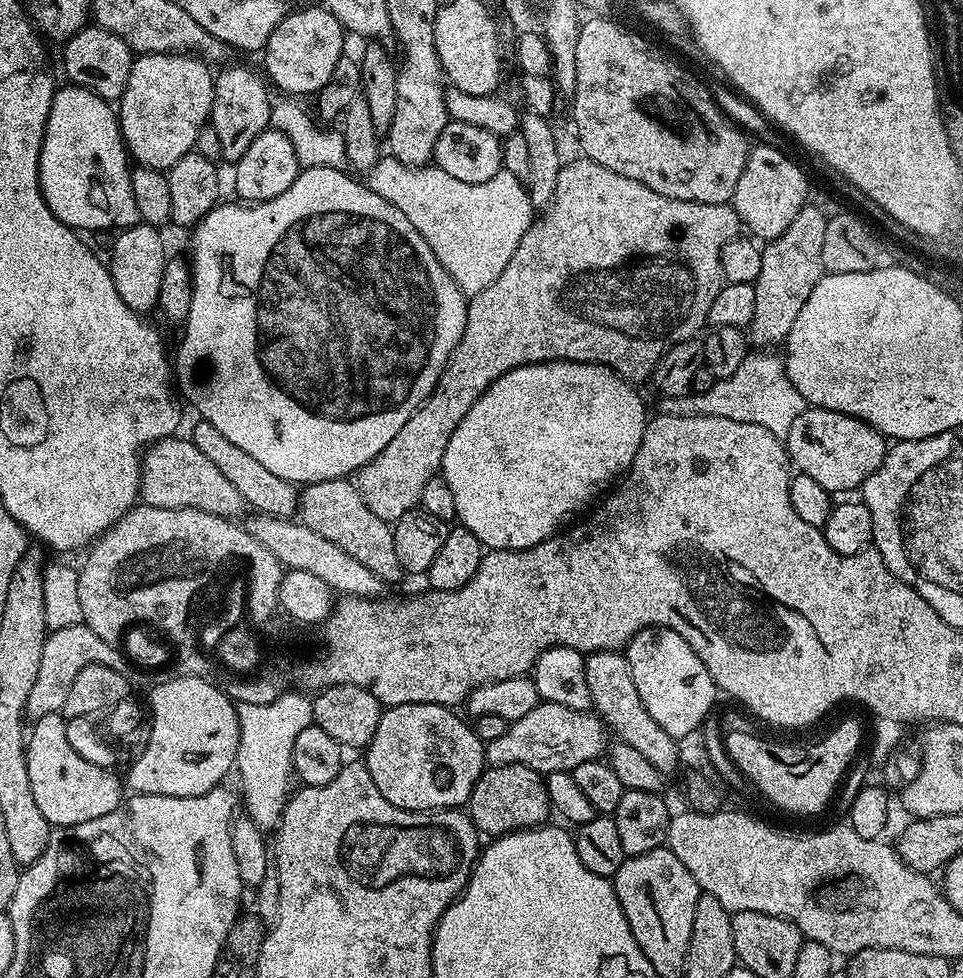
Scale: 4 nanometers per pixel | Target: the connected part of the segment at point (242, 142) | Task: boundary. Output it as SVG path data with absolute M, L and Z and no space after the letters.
M232 64L221 72L215 73L214 102L212 103L212 115L210 127L214 134L218 134L218 143L221 144L221 157L226 161L235 162L250 150L252 143L262 134L265 128L272 123L273 101L268 101L268 90L265 79L259 71L251 72L240 64Z

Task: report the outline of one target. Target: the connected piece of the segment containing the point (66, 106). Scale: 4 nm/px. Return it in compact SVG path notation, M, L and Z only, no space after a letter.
M71 82L65 85L57 87L52 99L38 158L46 206L68 228L132 228L141 219L130 190L132 168L120 136L117 109L82 86Z

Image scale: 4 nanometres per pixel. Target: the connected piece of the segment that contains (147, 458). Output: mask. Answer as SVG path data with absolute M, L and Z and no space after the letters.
M179 435L157 440L143 453L140 465L139 499L159 508L193 508L206 510L206 514L218 514L229 518L240 518L246 512L242 494L234 490L234 482L222 475L222 470L192 444L191 439L180 440Z

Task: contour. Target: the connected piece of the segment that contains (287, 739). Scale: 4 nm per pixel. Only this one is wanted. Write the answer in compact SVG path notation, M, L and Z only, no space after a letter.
M283 691L269 704L236 704L240 719L240 741L234 772L240 775L243 811L245 808L248 811L245 812L247 819L253 820L262 830L272 830L279 825L284 808L288 805L290 789L293 787L291 784L294 784L294 738L298 738L306 726L314 723L312 700L296 692Z

